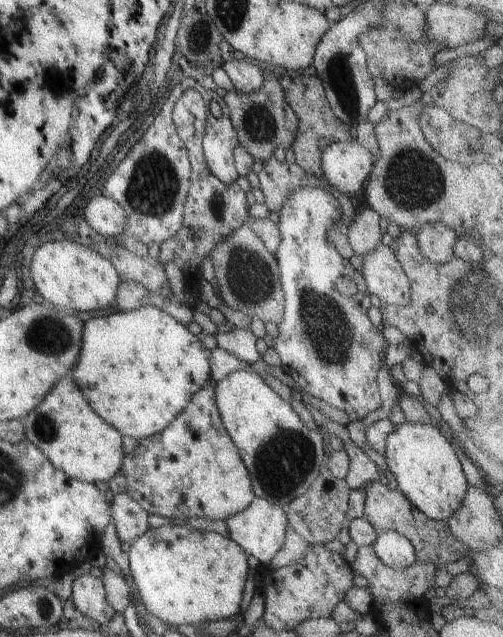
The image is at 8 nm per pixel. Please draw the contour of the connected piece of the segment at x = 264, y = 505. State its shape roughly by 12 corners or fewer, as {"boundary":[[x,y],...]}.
{"boundary":[[254,497],[227,517],[228,537],[267,564],[287,527],[279,505]]}

